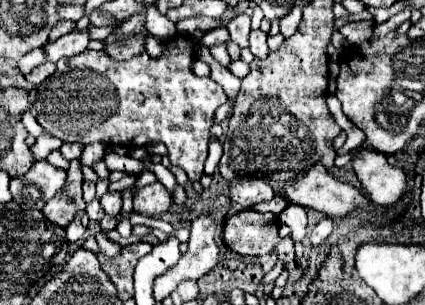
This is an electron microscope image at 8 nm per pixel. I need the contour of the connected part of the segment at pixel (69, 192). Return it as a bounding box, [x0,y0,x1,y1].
[42,160,88,228]

